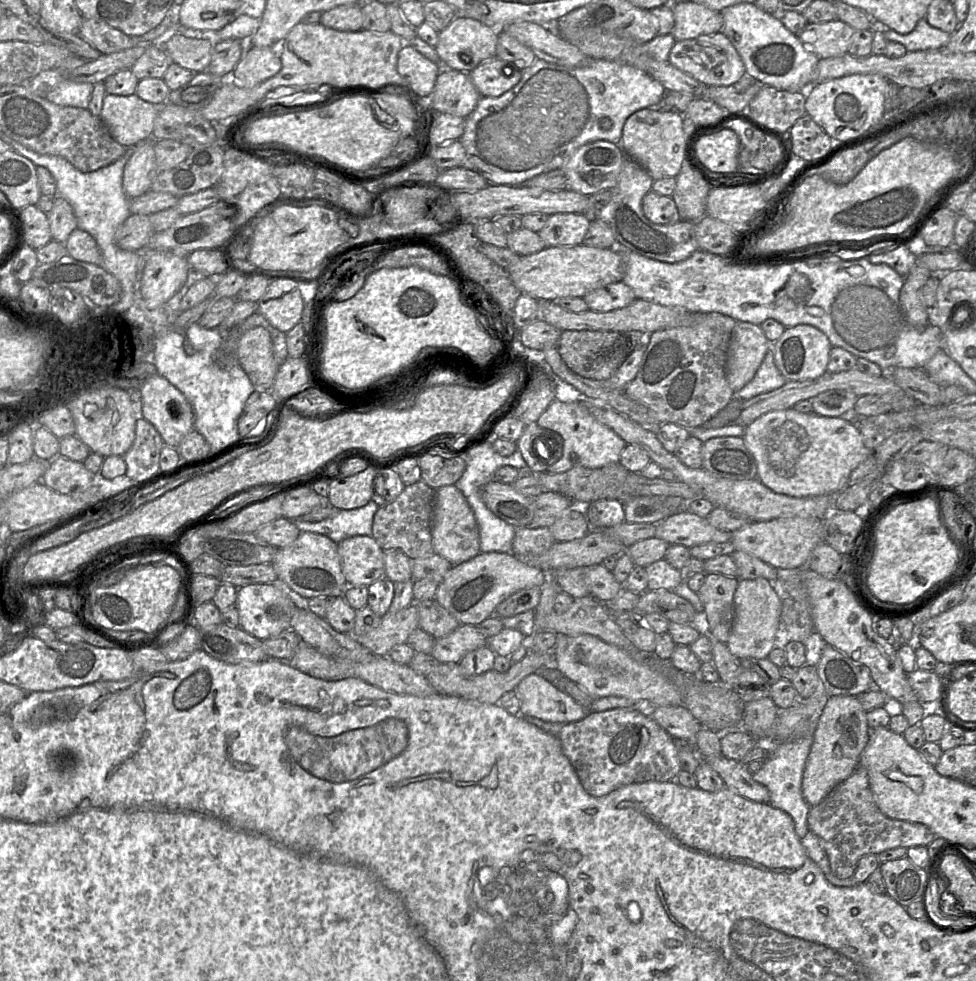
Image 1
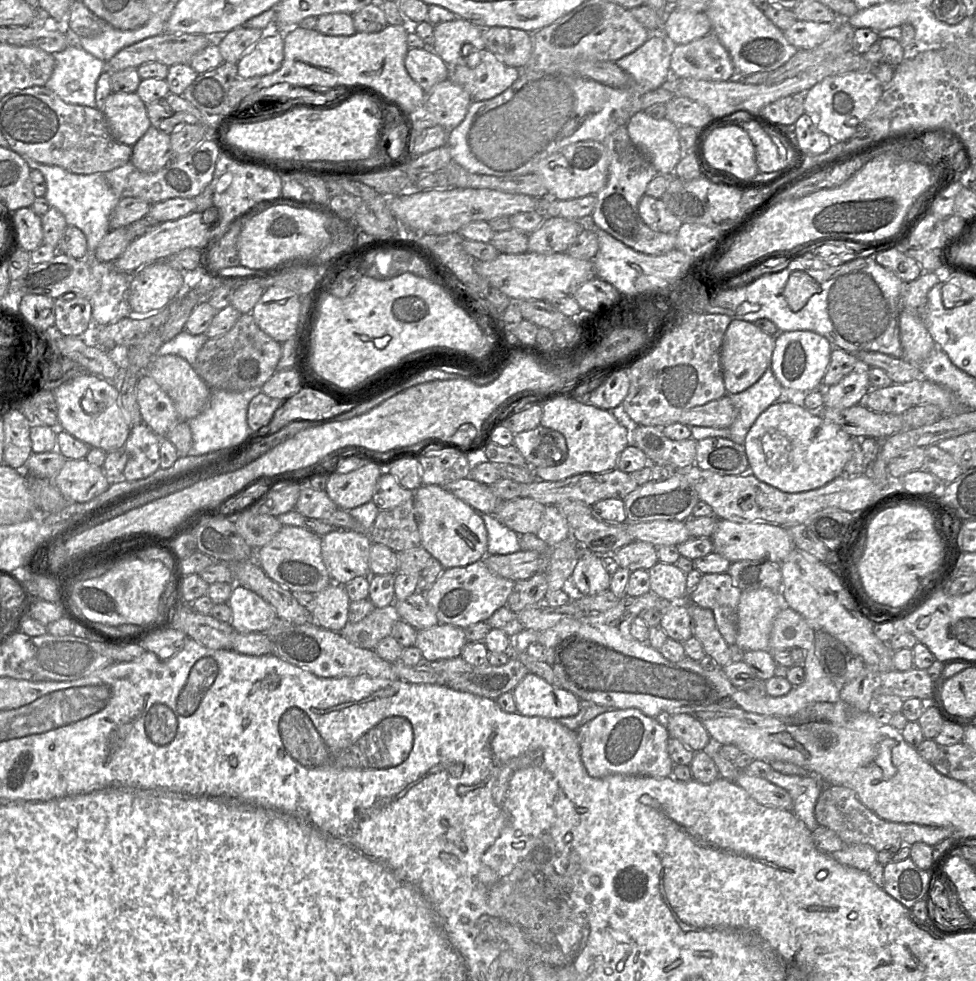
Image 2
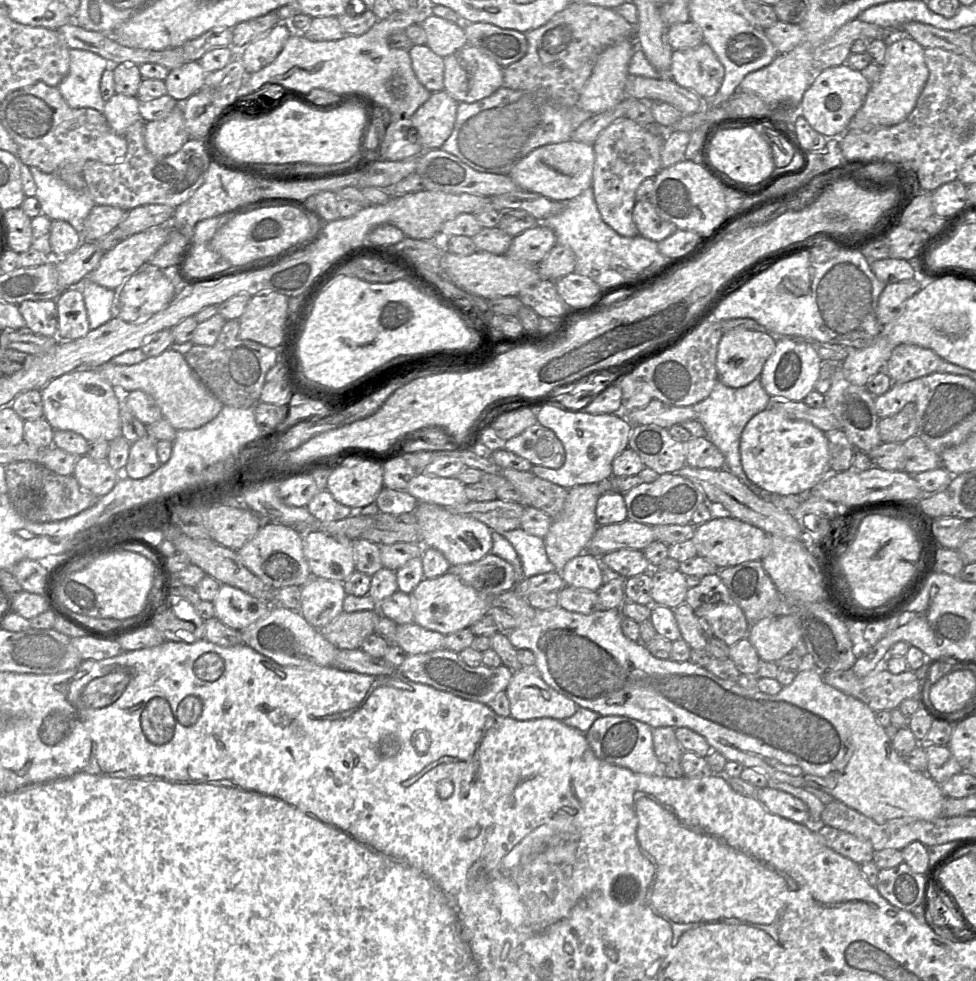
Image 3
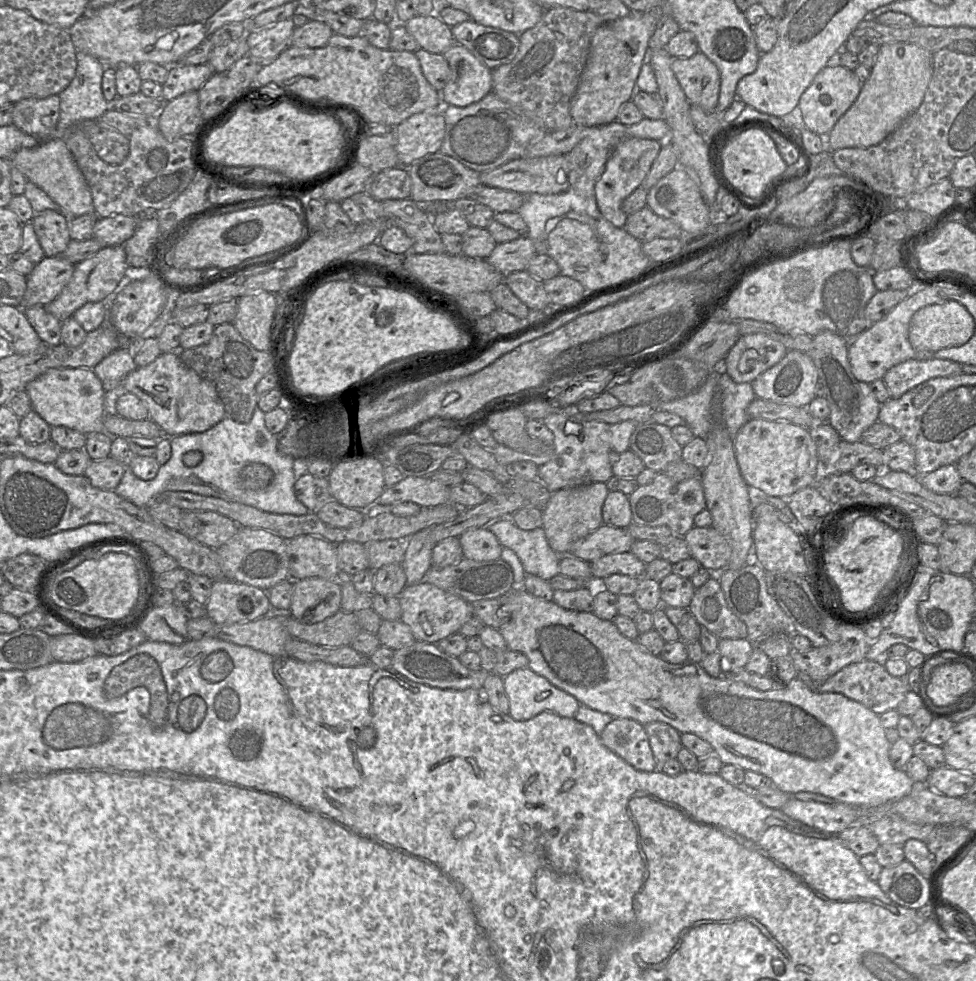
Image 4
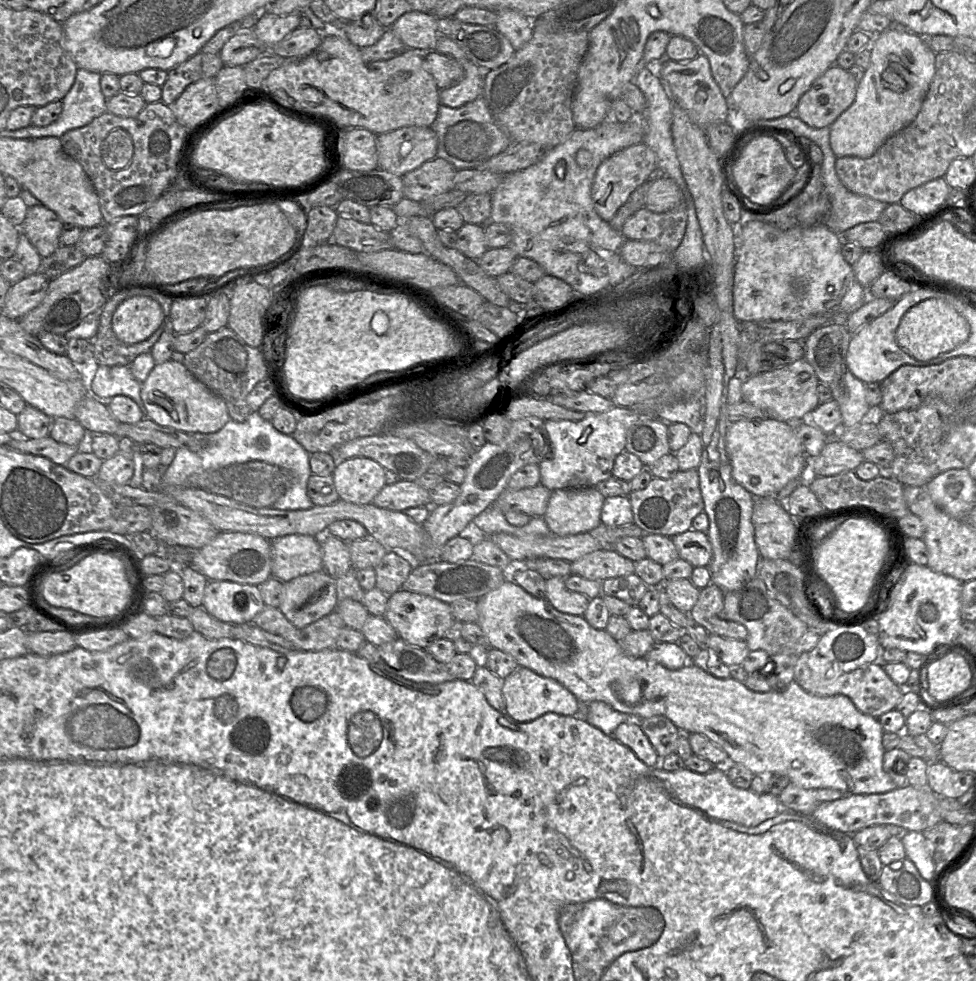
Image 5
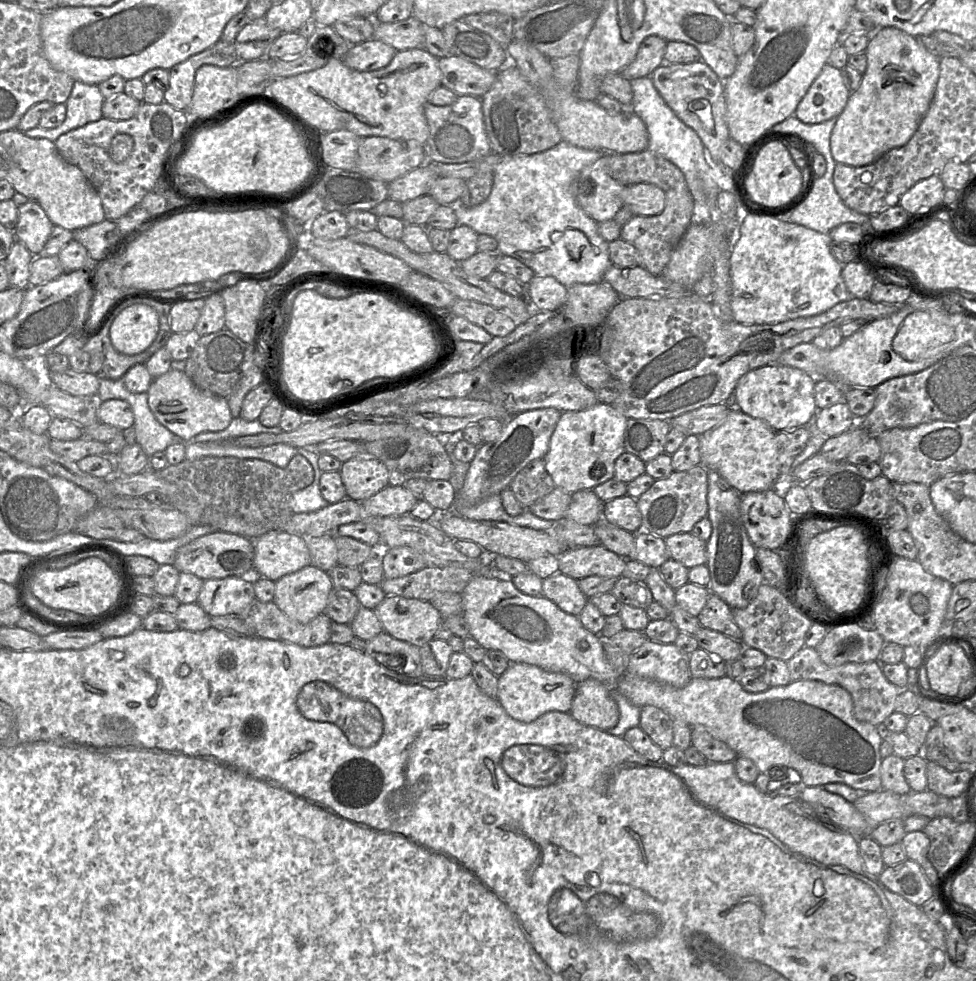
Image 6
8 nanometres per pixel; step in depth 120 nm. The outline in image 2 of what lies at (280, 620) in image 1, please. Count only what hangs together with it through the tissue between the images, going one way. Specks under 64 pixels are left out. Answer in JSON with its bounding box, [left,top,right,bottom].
[226,585,277,633]

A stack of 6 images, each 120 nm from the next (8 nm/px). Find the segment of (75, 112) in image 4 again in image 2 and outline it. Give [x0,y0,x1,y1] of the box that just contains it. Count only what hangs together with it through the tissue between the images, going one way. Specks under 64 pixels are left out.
[45,46,106,108]

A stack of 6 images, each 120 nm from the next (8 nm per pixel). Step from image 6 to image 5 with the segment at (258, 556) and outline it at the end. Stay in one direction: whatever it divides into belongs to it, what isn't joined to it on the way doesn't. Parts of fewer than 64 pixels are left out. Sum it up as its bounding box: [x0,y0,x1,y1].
[271,534,324,582]

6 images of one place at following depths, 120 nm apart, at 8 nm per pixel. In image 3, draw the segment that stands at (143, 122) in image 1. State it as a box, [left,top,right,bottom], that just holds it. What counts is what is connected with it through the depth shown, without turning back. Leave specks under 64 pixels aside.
[103,93,141,136]

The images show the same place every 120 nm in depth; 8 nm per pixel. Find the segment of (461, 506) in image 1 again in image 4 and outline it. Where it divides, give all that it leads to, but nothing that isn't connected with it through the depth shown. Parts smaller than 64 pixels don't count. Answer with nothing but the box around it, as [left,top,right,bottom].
[459,528,503,561]

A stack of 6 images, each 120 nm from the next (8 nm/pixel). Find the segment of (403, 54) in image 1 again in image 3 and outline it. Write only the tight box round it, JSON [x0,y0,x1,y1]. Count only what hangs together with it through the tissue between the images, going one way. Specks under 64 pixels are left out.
[409,44,444,92]

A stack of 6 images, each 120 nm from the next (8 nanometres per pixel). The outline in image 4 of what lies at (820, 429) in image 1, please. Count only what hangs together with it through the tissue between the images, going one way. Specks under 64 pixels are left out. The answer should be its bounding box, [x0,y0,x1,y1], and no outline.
[734,419,819,498]

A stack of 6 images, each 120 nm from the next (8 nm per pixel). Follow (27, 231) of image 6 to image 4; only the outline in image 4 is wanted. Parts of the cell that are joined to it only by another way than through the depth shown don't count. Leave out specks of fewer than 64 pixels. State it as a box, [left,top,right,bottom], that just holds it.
[31,211,71,257]

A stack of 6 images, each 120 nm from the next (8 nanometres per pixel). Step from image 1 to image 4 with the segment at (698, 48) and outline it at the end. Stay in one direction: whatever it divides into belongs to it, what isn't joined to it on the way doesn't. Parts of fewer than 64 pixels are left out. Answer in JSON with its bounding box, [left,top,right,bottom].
[671,51,720,110]

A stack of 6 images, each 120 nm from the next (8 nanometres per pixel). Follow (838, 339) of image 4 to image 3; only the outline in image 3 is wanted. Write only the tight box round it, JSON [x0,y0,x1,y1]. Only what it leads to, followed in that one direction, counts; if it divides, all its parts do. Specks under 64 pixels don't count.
[825,364,882,453]

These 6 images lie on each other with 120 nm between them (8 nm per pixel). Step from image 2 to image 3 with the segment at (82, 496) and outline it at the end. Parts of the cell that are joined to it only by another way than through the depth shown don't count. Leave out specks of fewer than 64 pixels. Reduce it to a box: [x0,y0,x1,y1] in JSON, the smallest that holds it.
[73,455,119,497]

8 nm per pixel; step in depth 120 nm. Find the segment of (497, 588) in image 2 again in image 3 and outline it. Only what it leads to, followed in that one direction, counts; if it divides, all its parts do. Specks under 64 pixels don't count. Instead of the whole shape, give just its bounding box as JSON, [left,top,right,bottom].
[410,571,495,636]

